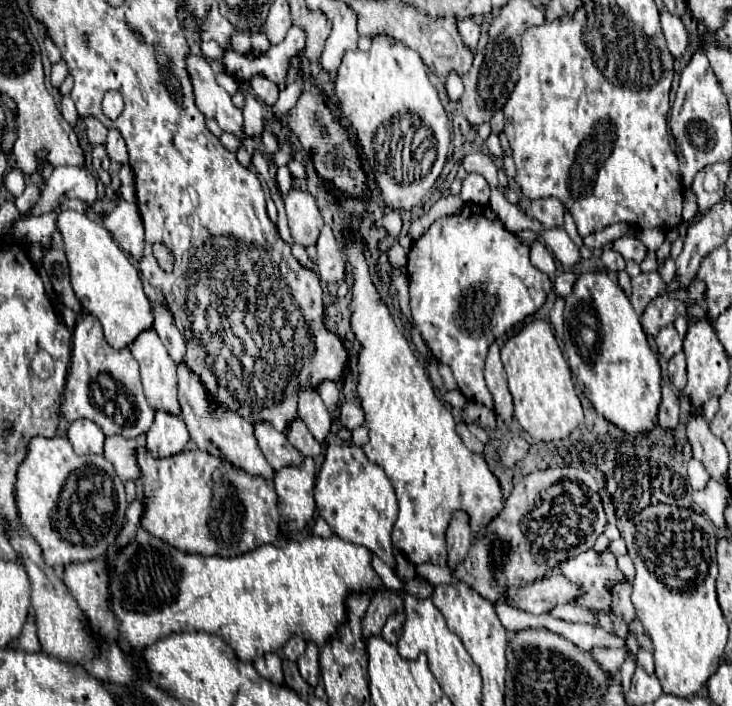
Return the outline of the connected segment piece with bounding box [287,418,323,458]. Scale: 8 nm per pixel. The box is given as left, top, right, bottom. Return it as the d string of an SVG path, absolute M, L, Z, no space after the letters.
M295 418L293 422L289 422L287 440L304 456L316 458L323 452L321 444L313 438L313 434L307 430L307 426L305 426L305 422L301 418Z

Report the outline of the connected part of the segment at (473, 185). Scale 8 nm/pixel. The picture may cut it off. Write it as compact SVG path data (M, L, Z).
M469 174L463 180L461 198L463 198L463 202L487 206L489 204L489 184L487 184L487 180L481 174Z

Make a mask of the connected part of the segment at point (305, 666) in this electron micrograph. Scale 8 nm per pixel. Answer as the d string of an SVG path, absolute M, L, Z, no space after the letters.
M309 642L307 644L307 650L305 654L297 660L297 666L299 666L299 672L303 676L303 680L309 684L309 686L317 686L317 680L319 680L319 648L317 644Z

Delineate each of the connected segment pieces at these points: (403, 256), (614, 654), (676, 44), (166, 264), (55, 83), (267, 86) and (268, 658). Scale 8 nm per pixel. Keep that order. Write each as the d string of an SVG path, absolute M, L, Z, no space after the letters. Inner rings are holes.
M393 244L389 250L389 260L393 266L405 266L407 264L407 254L409 254L409 248L403 248L401 244Z
M623 646L619 649L606 649L603 647L593 648L593 660L599 664L601 670L605 672L617 672L619 666L625 662L625 658L629 656L629 648Z
M661 12L661 26L667 40L667 46L675 58L679 58L685 52L687 46L687 30L679 16L673 16L669 12Z
M155 243L152 249L153 254L161 268L165 272L171 272L173 270L174 258L166 246L161 243Z
M61 60L59 64L53 66L53 72L51 72L51 86L53 86L53 88L59 88L61 82L65 80L65 76L67 76L67 66L65 66L65 62Z
M253 76L251 78L251 88L259 96L259 100L263 100L265 104L271 106L271 104L277 102L277 84L267 80L265 76Z
M265 654L263 658L257 658L253 662L255 670L269 680L271 684L283 684L283 672L281 672L281 658L277 654Z

